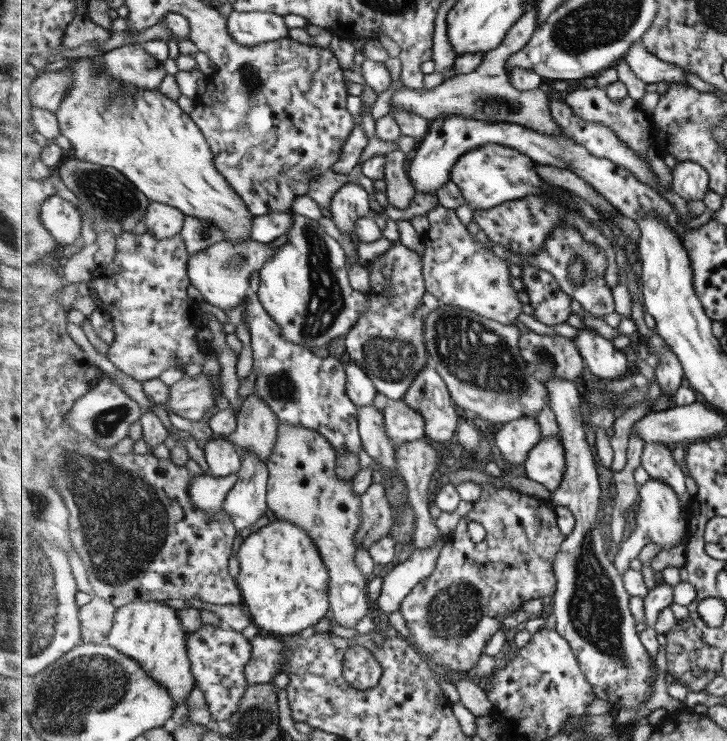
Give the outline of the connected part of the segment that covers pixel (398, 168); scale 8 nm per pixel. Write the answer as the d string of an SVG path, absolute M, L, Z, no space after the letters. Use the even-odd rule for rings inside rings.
M398 151L390 153L385 160L385 171L388 202L399 210L411 208L416 196L416 187L405 172L405 157Z

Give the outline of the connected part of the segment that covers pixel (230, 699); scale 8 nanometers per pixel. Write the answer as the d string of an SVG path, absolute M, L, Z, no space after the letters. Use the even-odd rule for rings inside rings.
M205 624L201 630L190 632L189 648L192 670L196 685L203 690L206 702L215 722L228 721L239 709L239 703L249 684L245 677L246 665L254 655L253 641L247 640L241 632L232 629L223 630L219 626Z

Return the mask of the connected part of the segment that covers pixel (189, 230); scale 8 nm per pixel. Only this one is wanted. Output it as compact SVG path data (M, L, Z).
M186 216L183 230L180 233L186 240L187 251L190 259L195 254L203 252L216 243L226 241L226 233L219 226L214 226L197 216Z

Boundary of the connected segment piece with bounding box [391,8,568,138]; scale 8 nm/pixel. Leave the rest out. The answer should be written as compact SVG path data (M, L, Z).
M534 8L514 24L510 32L507 33L502 44L488 53L485 59L475 72L469 74L455 75L445 81L445 83L432 88L431 90L407 87L406 85L393 96L391 108L407 109L413 113L420 114L431 122L443 115L463 115L465 117L475 117L475 119L485 119L491 123L501 121L502 123L519 123L545 134L548 138L563 136L568 138L567 133L561 129L561 125L553 118L548 91L545 87L539 87L531 91L519 91L513 86L509 73L505 71L507 60L512 54L523 50L523 47L531 40L539 24L539 13Z

